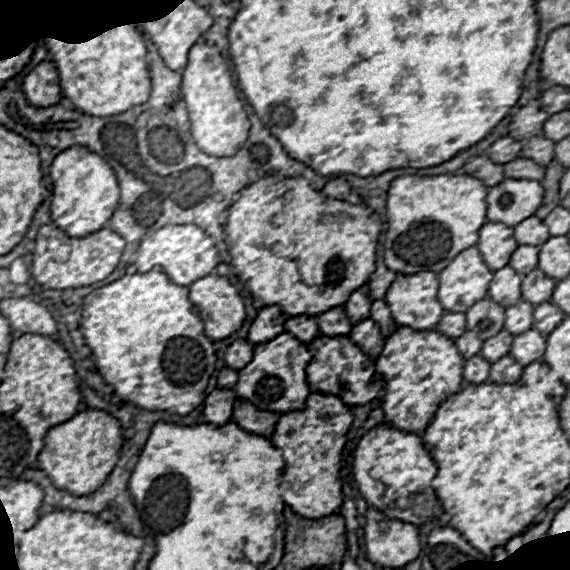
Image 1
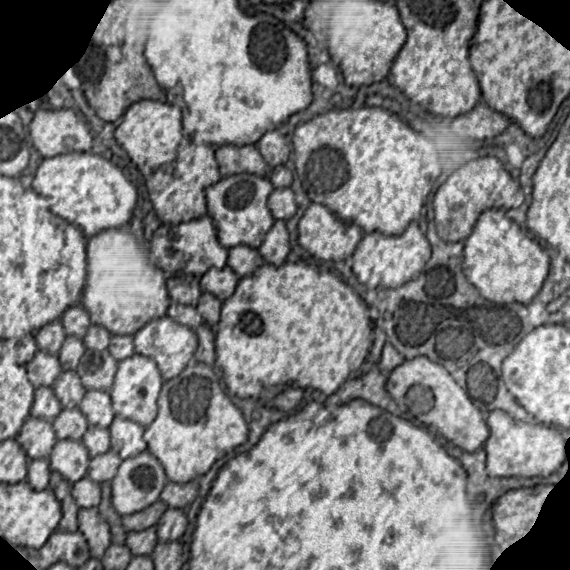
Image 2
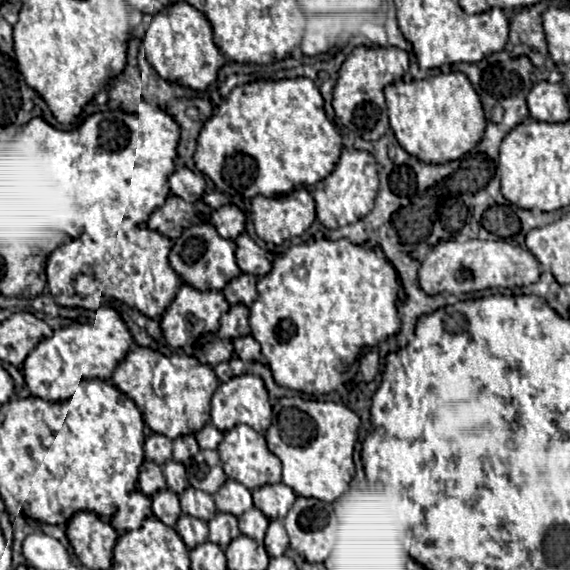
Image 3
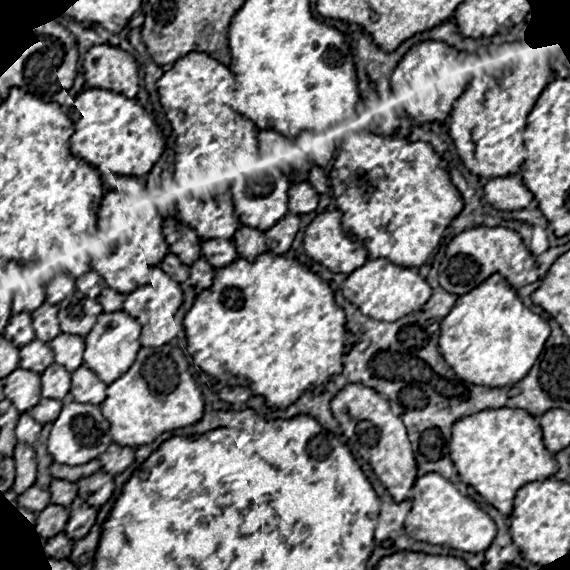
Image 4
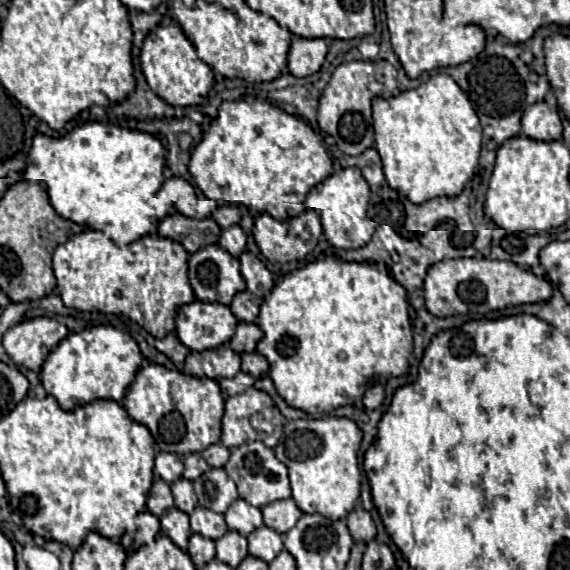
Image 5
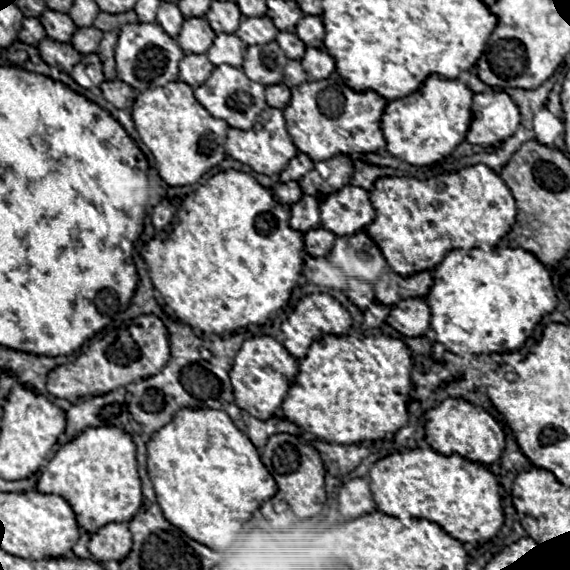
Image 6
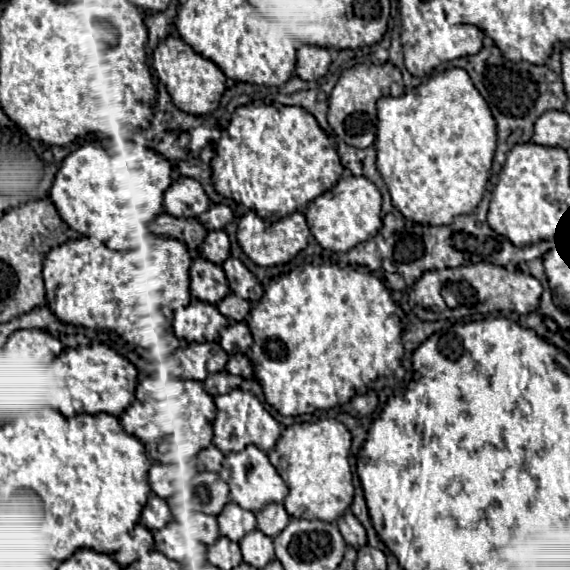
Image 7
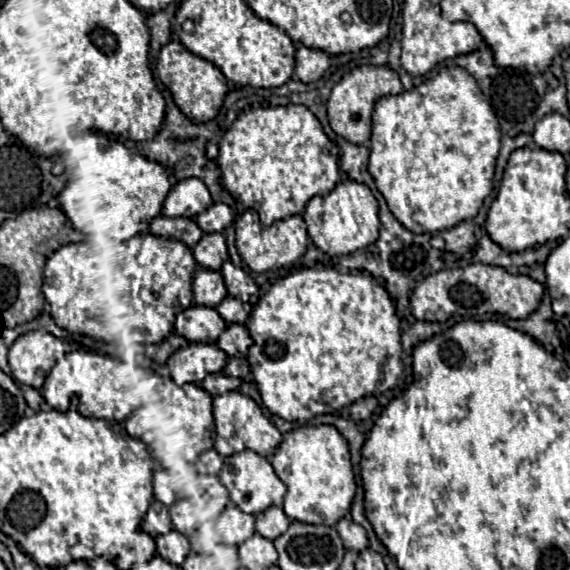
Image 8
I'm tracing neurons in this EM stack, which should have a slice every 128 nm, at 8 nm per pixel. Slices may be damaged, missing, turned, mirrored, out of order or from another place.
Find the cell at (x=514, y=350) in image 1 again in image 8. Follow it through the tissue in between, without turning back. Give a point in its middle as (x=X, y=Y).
(x=173, y=547)

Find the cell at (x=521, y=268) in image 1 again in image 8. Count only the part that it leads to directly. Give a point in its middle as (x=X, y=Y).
(x=258, y=553)

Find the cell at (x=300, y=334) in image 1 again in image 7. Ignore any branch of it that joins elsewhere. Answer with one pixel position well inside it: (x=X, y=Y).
(x=235, y=309)

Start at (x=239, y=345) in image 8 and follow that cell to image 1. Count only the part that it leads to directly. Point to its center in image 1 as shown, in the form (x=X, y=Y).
(x=332, y=321)

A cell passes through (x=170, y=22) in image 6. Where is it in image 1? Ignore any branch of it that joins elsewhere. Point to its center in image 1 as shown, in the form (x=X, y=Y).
(x=531, y=230)

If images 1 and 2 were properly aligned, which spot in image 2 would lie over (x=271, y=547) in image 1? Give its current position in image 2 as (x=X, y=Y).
(x=155, y=57)

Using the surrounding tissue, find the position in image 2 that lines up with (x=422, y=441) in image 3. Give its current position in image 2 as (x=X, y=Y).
(x=274, y=497)

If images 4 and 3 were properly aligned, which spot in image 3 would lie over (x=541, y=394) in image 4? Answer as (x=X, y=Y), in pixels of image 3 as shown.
(x=512, y=107)

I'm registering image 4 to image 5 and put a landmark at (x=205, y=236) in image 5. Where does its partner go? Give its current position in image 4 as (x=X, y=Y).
(x=288, y=172)

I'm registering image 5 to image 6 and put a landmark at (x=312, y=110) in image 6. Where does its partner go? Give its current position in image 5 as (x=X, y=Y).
(x=193, y=432)

